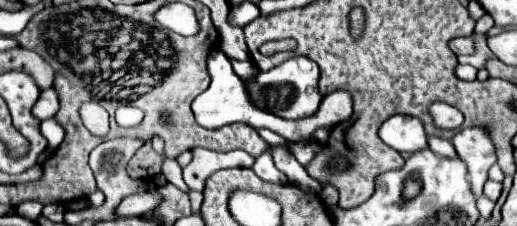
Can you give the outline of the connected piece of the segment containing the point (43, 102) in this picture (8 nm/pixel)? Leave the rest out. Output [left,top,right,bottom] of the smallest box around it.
[32,88,58,120]

